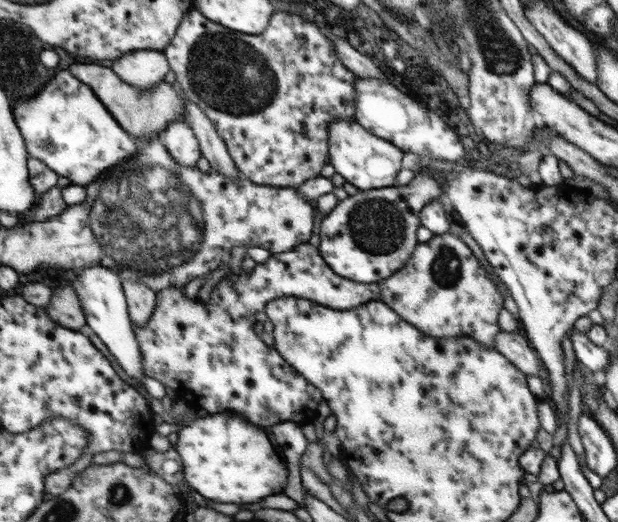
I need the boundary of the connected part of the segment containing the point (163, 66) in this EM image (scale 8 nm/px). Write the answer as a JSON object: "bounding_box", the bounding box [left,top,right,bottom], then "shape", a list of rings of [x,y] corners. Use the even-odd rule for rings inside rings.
{"bounding_box":[111,50,170,93],"shape":[[[155,50],[128,51],[122,58],[113,60],[111,69],[127,83],[134,85],[140,93],[145,93],[146,89],[151,89],[156,83],[163,81],[170,70],[164,53]]]}

